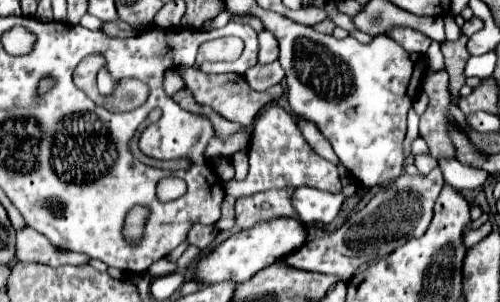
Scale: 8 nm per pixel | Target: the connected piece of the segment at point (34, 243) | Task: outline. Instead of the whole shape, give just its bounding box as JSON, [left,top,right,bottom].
[16,227,90,267]

